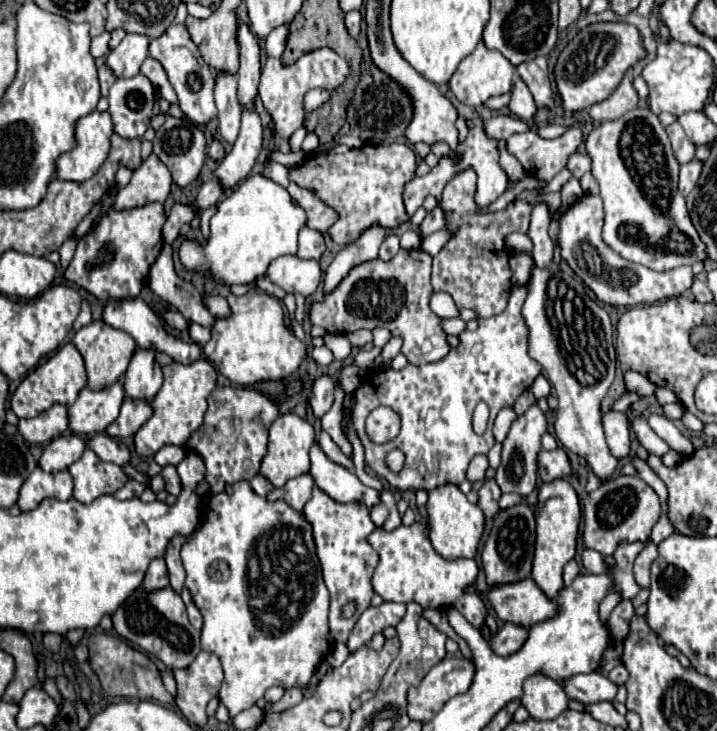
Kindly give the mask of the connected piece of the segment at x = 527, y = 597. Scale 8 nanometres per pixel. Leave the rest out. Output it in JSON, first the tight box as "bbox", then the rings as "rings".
{"bbox":[488,578,558,628],"rings":[[[532,578],[516,582],[516,586],[490,588],[488,600],[502,622],[512,622],[522,628],[530,628],[558,614],[558,604],[550,600]]]}

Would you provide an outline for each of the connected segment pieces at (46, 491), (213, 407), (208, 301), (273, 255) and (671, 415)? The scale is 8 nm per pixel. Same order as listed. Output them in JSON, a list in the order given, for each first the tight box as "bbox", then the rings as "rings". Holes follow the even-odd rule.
[{"bbox":[18,468,72,512],"rings":[[[36,468],[30,478],[22,484],[18,508],[22,512],[34,510],[44,498],[56,500],[70,500],[72,498],[72,476],[68,470],[50,474],[42,468]]]},{"bbox":[184,386,278,494],"rings":[[[224,386],[216,388],[208,398],[204,424],[190,436],[184,450],[198,452],[206,466],[206,480],[214,494],[224,490],[224,484],[250,480],[260,472],[260,462],[266,454],[268,430],[278,418],[278,402],[256,388]],[[266,412],[266,422],[264,422]],[[266,424],[266,426],[264,426]]]},{"bbox":[204,294,230,318],"rings":[[[204,294],[204,304],[206,304],[206,308],[210,310],[212,316],[224,318],[224,316],[230,314],[226,298],[222,298],[222,296],[218,296],[218,294]]]},{"bbox":[180,174,306,284],"rings":[[[254,174],[218,204],[218,212],[210,220],[210,242],[204,248],[192,240],[182,242],[180,260],[188,270],[210,270],[220,284],[248,284],[266,274],[276,258],[296,256],[298,234],[304,226],[306,212],[292,200],[288,190],[264,174]]]},{"bbox":[664,402,684,420],"rings":[[[682,402],[664,404],[664,416],[666,416],[668,420],[682,420],[682,416],[684,416],[684,406],[682,406]]]}]

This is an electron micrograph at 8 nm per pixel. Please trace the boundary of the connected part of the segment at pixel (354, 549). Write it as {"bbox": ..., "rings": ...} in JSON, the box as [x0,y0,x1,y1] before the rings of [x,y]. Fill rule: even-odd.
{"bbox":[304,488,378,642],"rings":[[[314,488],[312,498],[304,506],[304,516],[312,522],[314,538],[316,538],[316,552],[322,564],[322,576],[330,592],[330,634],[336,642],[346,642],[350,630],[358,622],[360,614],[370,606],[370,598],[374,594],[370,578],[378,564],[376,550],[366,542],[366,536],[376,529],[369,511],[360,504],[338,504],[320,488]],[[346,602],[356,602],[356,614],[350,620],[340,618],[340,610]]]}

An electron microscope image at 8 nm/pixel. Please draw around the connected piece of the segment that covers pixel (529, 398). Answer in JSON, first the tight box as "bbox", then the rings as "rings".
{"bbox":[514,390,536,416],"rings":[[[526,390],[518,400],[516,400],[516,406],[514,406],[514,412],[518,414],[518,416],[522,416],[526,410],[528,410],[528,406],[532,404],[532,402],[536,402],[536,398]]]}

